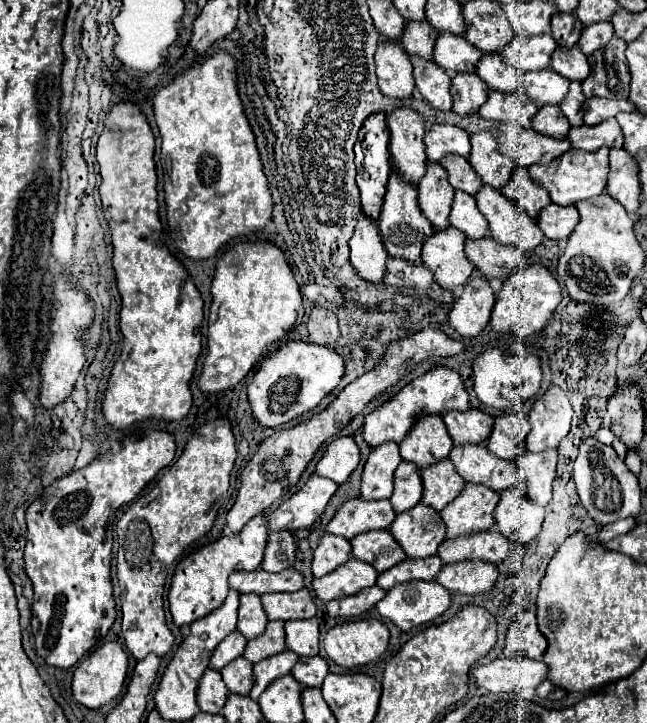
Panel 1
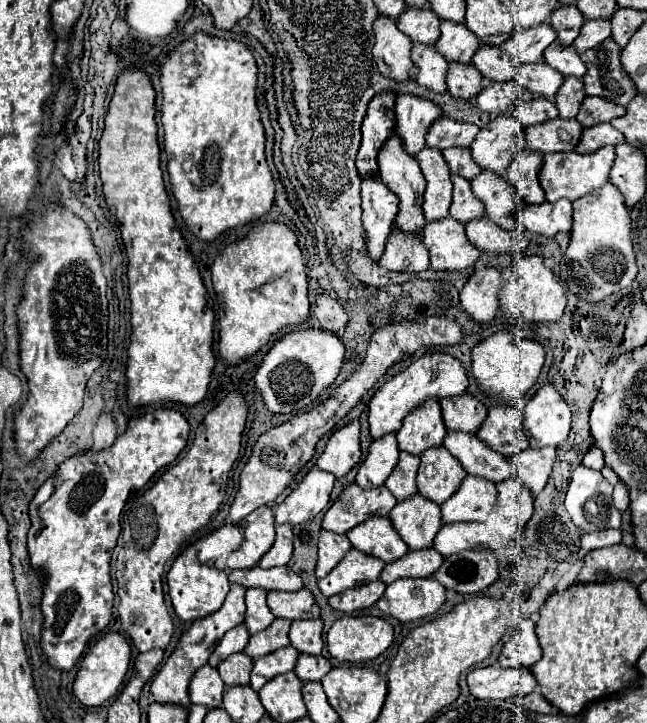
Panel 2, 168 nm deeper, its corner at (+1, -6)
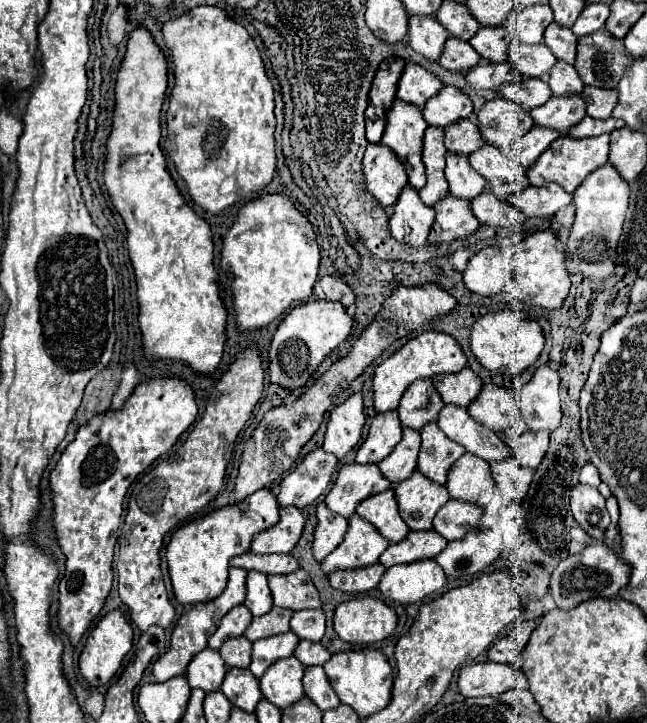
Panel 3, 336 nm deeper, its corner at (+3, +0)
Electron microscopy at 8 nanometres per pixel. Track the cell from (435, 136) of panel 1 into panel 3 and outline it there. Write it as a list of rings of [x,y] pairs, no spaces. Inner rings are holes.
[[[444,86],[424,106],[424,118],[430,126],[448,126],[460,118],[472,116],[472,100],[456,86]]]

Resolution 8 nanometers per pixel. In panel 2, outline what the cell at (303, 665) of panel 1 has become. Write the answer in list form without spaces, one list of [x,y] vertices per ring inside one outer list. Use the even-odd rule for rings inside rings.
[[[300,654],[294,672],[302,682],[320,682],[330,672],[330,662],[324,656],[308,656]]]

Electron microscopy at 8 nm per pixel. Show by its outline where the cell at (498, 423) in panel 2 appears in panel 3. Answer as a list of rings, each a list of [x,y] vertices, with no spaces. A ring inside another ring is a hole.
[[[494,384],[482,386],[476,400],[468,406],[468,412],[494,432],[516,426],[522,420],[518,410],[518,392]]]

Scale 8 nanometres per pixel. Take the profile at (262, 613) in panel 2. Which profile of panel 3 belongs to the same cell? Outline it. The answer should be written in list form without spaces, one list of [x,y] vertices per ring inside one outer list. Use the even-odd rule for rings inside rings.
[[[258,570],[248,572],[246,580],[246,600],[244,606],[252,612],[252,616],[262,616],[272,608],[272,594],[268,588],[268,576],[260,574]]]

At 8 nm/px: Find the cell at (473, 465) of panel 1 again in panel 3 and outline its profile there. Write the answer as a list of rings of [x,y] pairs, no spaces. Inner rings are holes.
[[[444,404],[438,416],[438,426],[452,438],[454,442],[460,442],[468,452],[484,458],[486,462],[498,462],[510,456],[508,444],[486,426],[480,426],[466,408]]]

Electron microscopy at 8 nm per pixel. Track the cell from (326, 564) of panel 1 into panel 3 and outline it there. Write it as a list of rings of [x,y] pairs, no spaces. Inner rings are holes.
[[[320,502],[316,506],[316,530],[314,530],[314,558],[318,562],[324,560],[324,556],[328,556],[344,538],[344,532],[348,528],[348,520],[340,514],[334,514],[332,510],[328,510],[328,506],[324,502]]]

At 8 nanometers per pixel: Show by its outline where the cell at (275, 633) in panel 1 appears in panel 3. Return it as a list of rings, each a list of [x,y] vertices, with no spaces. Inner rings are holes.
[[[274,606],[268,614],[252,618],[252,624],[250,624],[248,630],[244,632],[244,636],[246,636],[250,642],[256,642],[256,640],[260,640],[260,638],[284,634],[284,632],[290,630],[290,626],[288,626],[290,618],[292,618],[292,610]]]

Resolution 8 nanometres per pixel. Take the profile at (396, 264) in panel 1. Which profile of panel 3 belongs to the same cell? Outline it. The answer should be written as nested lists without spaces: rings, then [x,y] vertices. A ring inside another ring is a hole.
[[[404,186],[396,204],[392,206],[394,214],[390,216],[390,232],[396,240],[400,242],[408,242],[412,246],[424,246],[428,242],[428,232],[430,232],[430,226],[434,222],[434,208],[430,206],[424,206],[424,202],[420,200],[418,196],[418,190],[412,190],[410,186]]]

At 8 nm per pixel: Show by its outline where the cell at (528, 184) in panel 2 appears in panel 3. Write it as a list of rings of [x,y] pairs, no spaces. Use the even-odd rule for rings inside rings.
[[[532,126],[530,132],[520,136],[512,144],[512,152],[518,156],[524,170],[528,170],[532,166],[532,162],[536,162],[536,158],[552,144],[552,140],[556,140],[560,136],[566,136],[566,134],[556,134],[554,130],[548,130],[546,126]]]

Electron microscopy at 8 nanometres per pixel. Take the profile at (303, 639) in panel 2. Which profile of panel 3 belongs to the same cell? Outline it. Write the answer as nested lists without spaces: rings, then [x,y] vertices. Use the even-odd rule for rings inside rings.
[[[300,610],[294,612],[290,620],[290,628],[298,638],[320,642],[324,636],[324,622],[326,618],[322,610]]]

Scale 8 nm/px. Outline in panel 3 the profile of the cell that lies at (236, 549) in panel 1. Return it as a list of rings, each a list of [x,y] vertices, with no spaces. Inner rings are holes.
[[[270,488],[256,490],[244,502],[222,506],[206,516],[180,526],[166,546],[168,572],[172,578],[174,596],[180,604],[198,604],[218,598],[228,582],[230,558],[250,550],[252,536],[278,522],[278,500]]]

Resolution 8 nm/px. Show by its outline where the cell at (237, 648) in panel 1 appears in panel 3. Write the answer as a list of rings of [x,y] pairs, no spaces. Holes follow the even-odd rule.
[[[244,604],[232,608],[232,610],[220,620],[220,626],[218,626],[216,632],[210,636],[208,646],[214,648],[214,650],[218,650],[224,640],[242,636],[244,630],[250,626],[250,622],[252,622],[252,614],[250,614],[250,610],[248,610]]]

